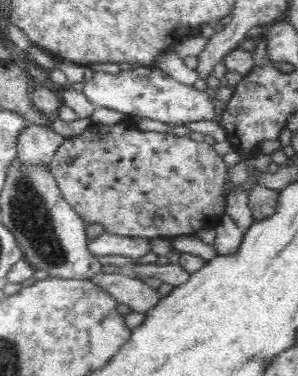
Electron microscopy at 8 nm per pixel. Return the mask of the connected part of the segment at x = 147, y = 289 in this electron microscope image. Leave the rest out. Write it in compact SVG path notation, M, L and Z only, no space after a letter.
M102 273L94 275L91 281L107 292L124 310L145 313L162 298L160 293L141 281L121 273Z

